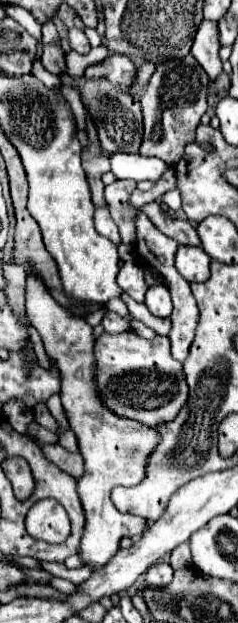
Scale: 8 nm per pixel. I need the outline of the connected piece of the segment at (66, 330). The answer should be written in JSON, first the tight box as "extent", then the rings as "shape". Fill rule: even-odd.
{"extent":[26,268,158,568],"shape":[[[34,268],[26,270],[26,314],[32,326],[40,332],[42,342],[46,344],[46,354],[60,372],[62,406],[66,410],[70,428],[78,436],[80,454],[84,456],[86,472],[78,482],[78,496],[82,500],[86,524],[80,538],[78,556],[84,566],[100,568],[120,550],[122,538],[132,538],[146,530],[144,518],[122,513],[114,507],[110,492],[114,486],[140,484],[146,468],[146,458],[158,444],[158,430],[142,426],[134,420],[122,420],[116,414],[110,414],[110,410],[106,410],[102,402],[98,402],[98,394],[94,390],[92,326],[88,326],[84,318],[72,314],[56,302]]]}

